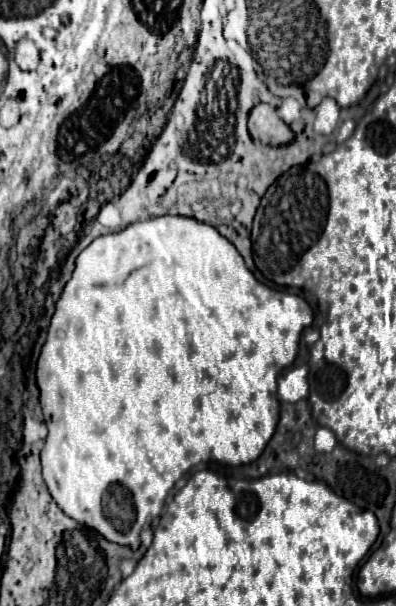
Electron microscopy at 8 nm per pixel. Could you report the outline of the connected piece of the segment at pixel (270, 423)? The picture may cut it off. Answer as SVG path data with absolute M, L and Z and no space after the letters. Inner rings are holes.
M165 214L133 222L121 232L95 238L75 258L75 270L55 304L55 314L51 318L47 342L43 344L41 356L37 360L39 402L49 430L45 446L41 450L43 480L57 506L67 516L97 530L109 542L131 546L133 550L139 548L139 532L151 526L155 518L159 518L169 490L185 472L195 468L195 464L217 460L221 464L239 466L259 458L265 444L273 436L279 418L279 402L275 398L279 372L293 364L301 332L307 326L311 326L311 322L313 312L301 296L271 290L269 286L261 284L245 266L237 248L227 238L223 238L213 226L199 222L195 218ZM231 392L239 394L237 408L231 408Z

